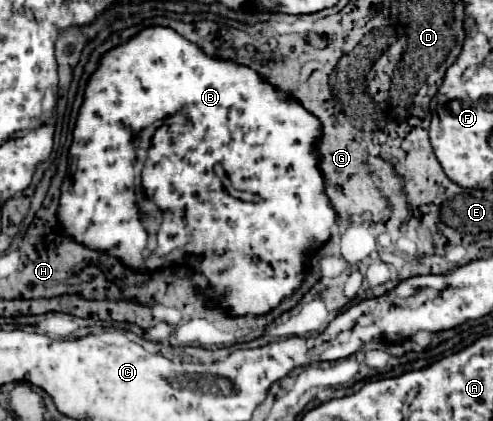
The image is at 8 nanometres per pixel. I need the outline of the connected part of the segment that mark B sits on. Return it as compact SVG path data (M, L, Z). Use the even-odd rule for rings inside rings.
M143 29L125 45L105 53L99 69L89 79L71 145L71 155L79 159L77 171L71 183L67 185L65 181L61 187L57 211L61 229L91 249L101 249L119 257L131 269L149 267L149 261L155 263L159 257L167 257L179 247L189 257L197 257L191 267L209 279L211 305L231 309L235 315L265 315L301 285L305 277L305 251L315 249L315 237L319 249L329 239L331 225L335 223L335 213L323 193L317 151L313 149L319 135L319 119L293 99L279 101L277 91L253 69L207 57L173 29ZM177 113L185 115L187 121L183 125L161 125L153 133L141 173L145 197L153 199L153 203L165 211L163 221L153 229L147 221L141 225L141 217L137 217L137 209L133 209L133 195L137 195L135 165L141 147L141 137L137 133L151 127L153 119L167 119ZM217 165L223 167L233 189L247 193L245 199L235 199L225 191L215 173ZM151 235L157 235L157 247L155 241L149 247ZM225 287L229 293L223 291Z

